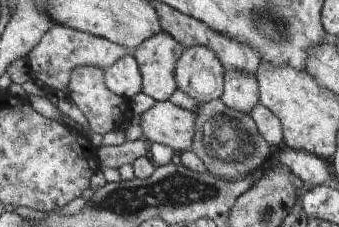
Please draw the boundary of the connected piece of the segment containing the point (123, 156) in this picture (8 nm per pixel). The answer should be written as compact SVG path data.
M146 138L128 140L121 145L98 146L98 156L102 160L102 166L119 169L125 165L132 164L138 156L146 157L148 146L144 142Z

